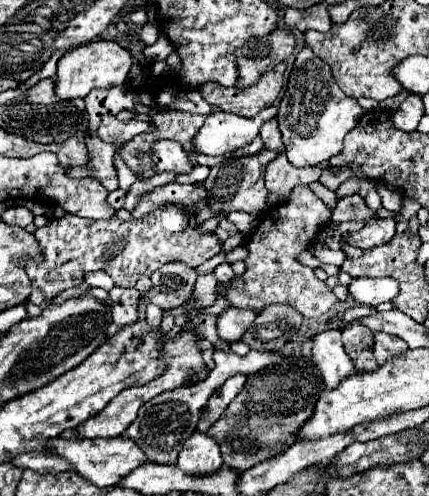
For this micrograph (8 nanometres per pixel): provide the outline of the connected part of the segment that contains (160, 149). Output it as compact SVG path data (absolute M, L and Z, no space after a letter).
M157 141L153 145L153 161L157 171L175 171L175 173L189 173L193 167L189 163L187 153L177 141Z

